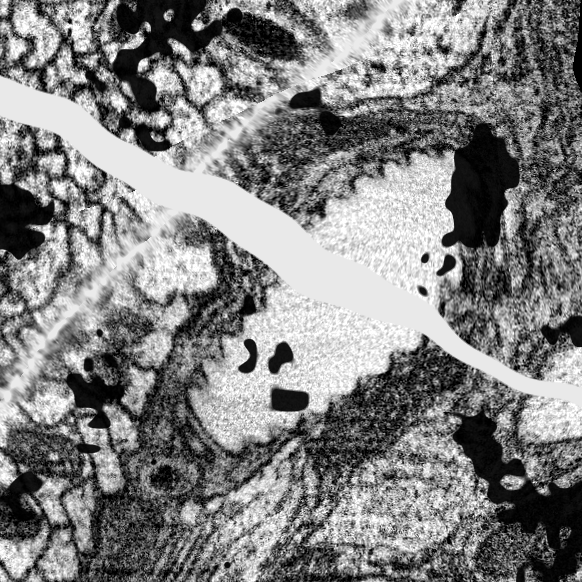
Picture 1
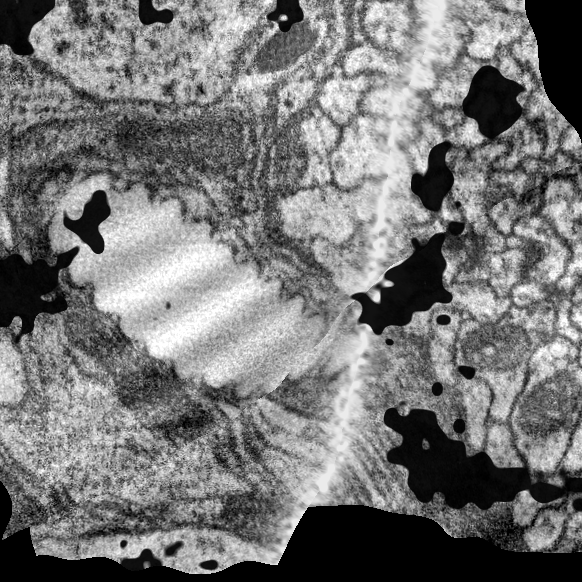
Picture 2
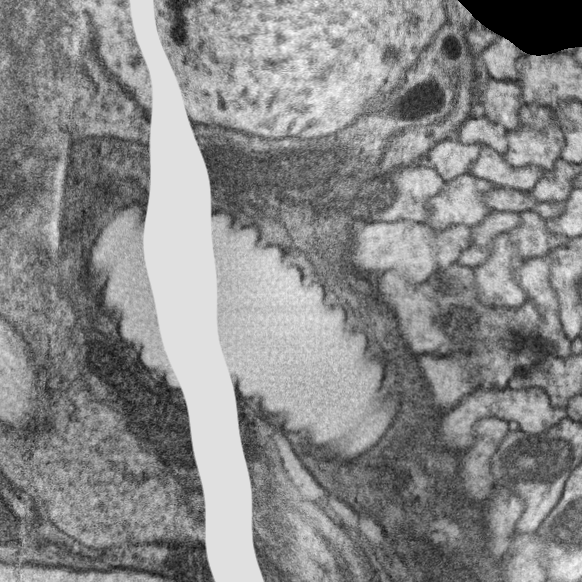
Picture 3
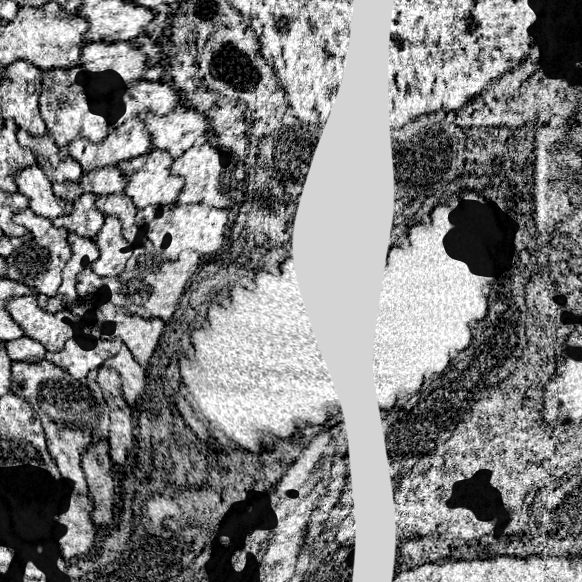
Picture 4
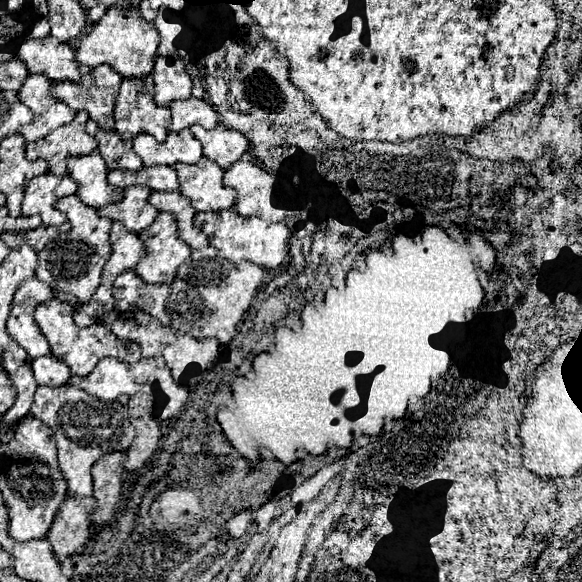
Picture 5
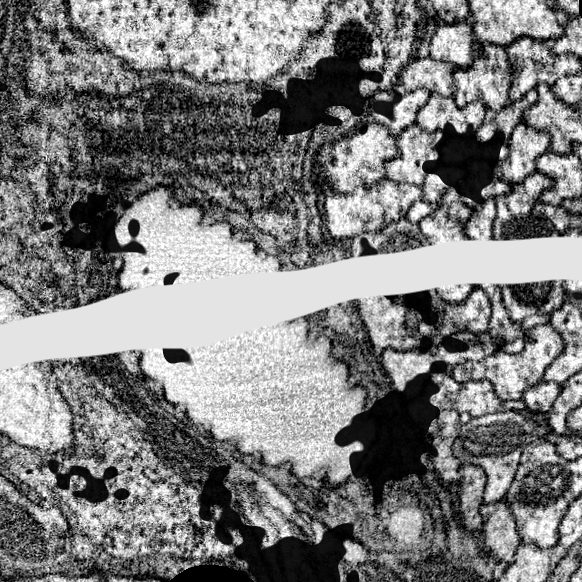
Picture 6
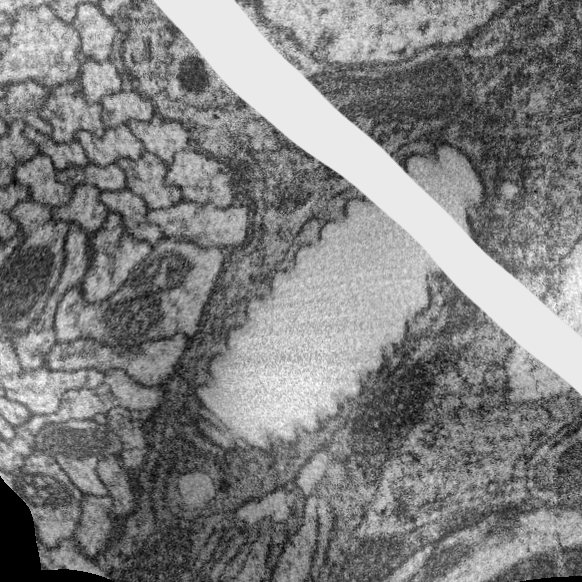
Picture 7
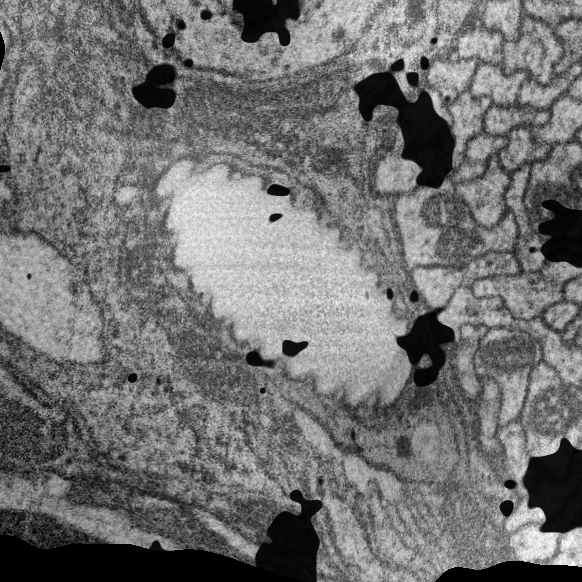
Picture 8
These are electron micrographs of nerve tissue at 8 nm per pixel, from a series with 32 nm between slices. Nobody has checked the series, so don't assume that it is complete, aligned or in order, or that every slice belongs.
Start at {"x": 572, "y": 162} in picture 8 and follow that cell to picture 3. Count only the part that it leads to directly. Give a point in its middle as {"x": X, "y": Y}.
{"x": 581, "y": 297}

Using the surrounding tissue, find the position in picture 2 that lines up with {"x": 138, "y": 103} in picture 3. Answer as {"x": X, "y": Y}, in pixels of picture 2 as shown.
{"x": 74, "y": 85}

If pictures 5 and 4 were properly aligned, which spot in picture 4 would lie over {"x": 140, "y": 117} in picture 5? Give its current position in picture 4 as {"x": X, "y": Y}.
{"x": 68, "y": 117}

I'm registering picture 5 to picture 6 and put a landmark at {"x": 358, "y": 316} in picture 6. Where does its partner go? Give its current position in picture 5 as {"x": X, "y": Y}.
{"x": 249, "y": 305}

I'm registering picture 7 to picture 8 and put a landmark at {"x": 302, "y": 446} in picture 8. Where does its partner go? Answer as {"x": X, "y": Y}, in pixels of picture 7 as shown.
{"x": 324, "y": 492}

